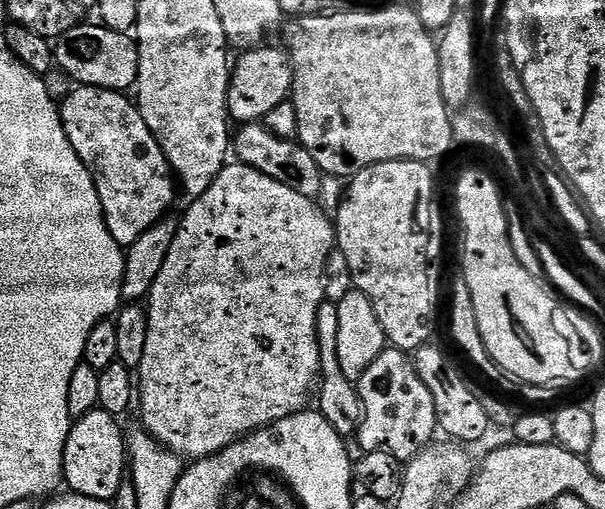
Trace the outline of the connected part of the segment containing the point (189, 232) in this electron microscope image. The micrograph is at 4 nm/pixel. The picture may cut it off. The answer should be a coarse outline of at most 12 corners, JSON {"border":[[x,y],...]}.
{"border":[[225,164],[146,297],[142,427],[309,407],[333,221]]}

